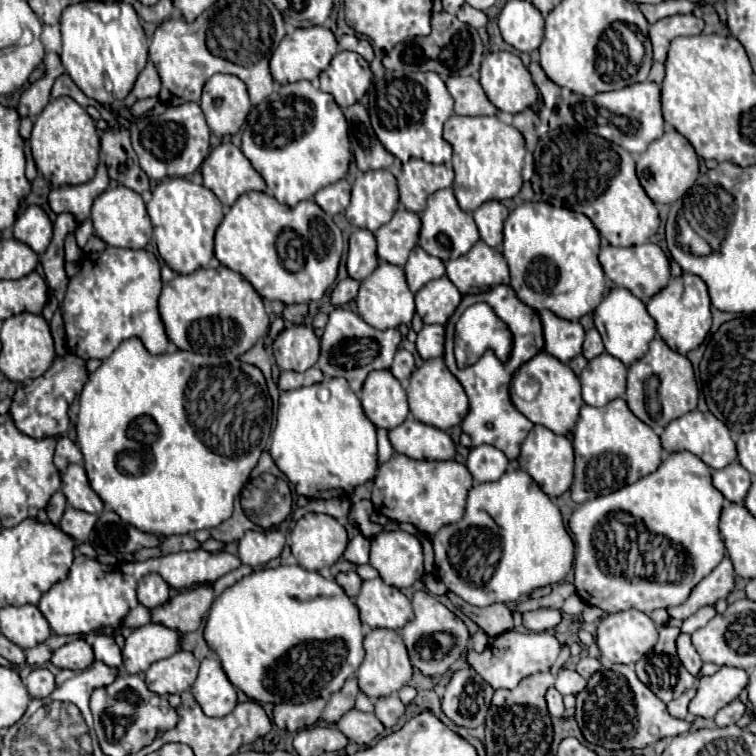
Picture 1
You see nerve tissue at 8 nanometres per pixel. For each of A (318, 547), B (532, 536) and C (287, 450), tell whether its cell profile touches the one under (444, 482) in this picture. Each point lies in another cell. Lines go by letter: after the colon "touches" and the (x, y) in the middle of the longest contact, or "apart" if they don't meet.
A: apart
B: touches (461, 518)
C: touches (375, 474)

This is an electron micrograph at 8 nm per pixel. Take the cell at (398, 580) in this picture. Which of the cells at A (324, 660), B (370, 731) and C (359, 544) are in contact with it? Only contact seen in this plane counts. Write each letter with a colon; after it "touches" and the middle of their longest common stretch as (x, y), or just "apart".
A: apart
B: apart
C: touches (369, 550)

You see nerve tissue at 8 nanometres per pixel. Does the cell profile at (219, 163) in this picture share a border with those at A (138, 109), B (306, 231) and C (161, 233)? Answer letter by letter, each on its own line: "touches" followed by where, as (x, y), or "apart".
A: apart
B: touches (245, 193)
C: touches (213, 193)

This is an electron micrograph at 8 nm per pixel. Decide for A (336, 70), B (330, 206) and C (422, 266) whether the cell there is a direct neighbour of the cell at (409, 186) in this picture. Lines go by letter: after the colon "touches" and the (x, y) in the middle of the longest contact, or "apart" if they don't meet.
A: apart
B: apart
C: apart

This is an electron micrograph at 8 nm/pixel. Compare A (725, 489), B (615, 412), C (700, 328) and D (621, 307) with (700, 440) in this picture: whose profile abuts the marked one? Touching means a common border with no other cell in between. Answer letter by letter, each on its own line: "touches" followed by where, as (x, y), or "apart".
A: touches (724, 467)
B: touches (660, 443)
C: apart
D: apart

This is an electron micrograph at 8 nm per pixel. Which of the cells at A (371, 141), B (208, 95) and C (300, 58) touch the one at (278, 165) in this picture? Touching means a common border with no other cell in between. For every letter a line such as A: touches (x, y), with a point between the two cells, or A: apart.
A: touches (348, 135)
B: touches (248, 116)
C: touches (295, 81)

